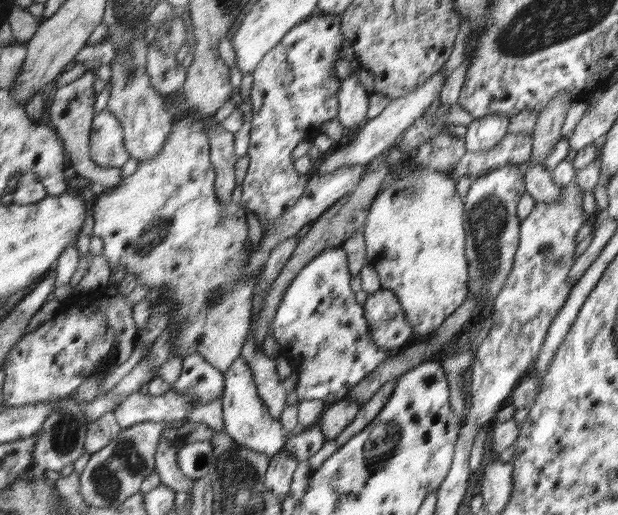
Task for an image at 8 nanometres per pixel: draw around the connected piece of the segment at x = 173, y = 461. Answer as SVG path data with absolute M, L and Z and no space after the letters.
M162 437L156 456L158 474L163 485L176 488L177 492L189 492L196 485L197 479L185 476L178 461L178 448L171 446L171 441Z

